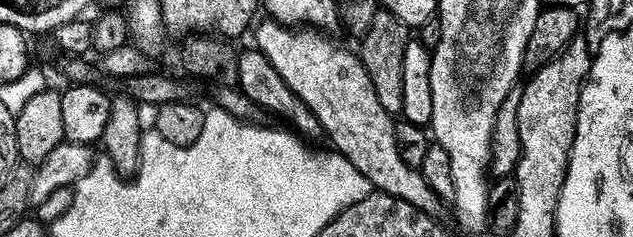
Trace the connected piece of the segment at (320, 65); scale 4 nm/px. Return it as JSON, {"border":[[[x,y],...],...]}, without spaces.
{"border":[[[271,17],[265,18],[265,20],[265,23],[257,22],[254,27],[254,32],[256,31],[255,50],[262,52],[268,58],[270,65],[274,65],[274,69],[278,69],[278,73],[286,81],[286,85],[290,85],[292,92],[298,97],[302,97],[302,101],[310,109],[310,113],[314,113],[314,117],[318,117],[320,130],[326,139],[328,135],[329,141],[336,146],[333,148],[339,154],[344,155],[346,161],[350,161],[354,165],[354,169],[358,169],[358,173],[362,173],[362,177],[369,179],[376,191],[398,197],[402,201],[414,205],[414,209],[424,211],[433,217],[439,216],[442,200],[434,193],[434,189],[430,189],[430,185],[426,185],[419,169],[406,165],[406,161],[402,161],[402,157],[398,154],[394,117],[390,113],[386,113],[386,109],[382,109],[382,104],[378,101],[378,93],[374,93],[374,85],[370,85],[370,77],[360,64],[359,54],[352,52],[351,55],[346,48],[339,47],[332,40],[331,34],[319,29],[293,29],[291,26],[276,22]]]}

